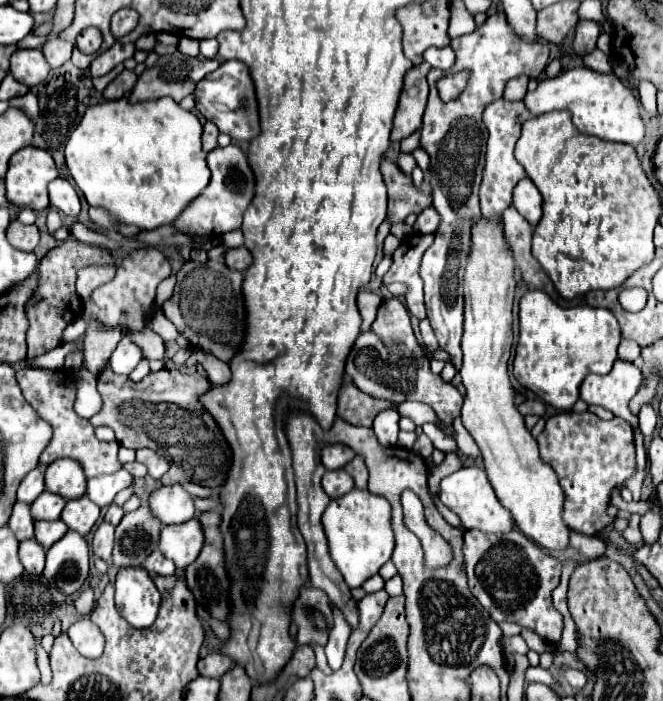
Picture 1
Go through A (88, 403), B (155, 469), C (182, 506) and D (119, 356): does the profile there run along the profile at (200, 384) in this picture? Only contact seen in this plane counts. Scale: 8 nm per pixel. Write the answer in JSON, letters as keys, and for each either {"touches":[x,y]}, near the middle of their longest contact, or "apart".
{"A":{"touches":[101,399]},"B":{"touches":[159,454]},"C":{"touches":[172,482]},"D":{"touches":[116,372]}}

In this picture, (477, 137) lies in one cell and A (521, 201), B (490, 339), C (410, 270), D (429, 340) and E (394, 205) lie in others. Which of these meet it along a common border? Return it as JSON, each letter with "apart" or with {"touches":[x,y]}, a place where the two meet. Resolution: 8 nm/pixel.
{"A":"apart","B":{"touches":[463,294]},"C":{"touches":[420,276]},"D":{"touches":[434,332]},"E":{"touches":[430,193]}}

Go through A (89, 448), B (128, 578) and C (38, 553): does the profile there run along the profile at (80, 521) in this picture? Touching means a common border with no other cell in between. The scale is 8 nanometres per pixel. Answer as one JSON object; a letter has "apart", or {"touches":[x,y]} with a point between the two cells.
{"A":"apart","B":"apart","C":"apart"}

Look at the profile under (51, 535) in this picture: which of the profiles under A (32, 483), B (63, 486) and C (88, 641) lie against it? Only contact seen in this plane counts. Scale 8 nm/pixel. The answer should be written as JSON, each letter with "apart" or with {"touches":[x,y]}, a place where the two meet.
{"A":"apart","B":"apart","C":"apart"}

